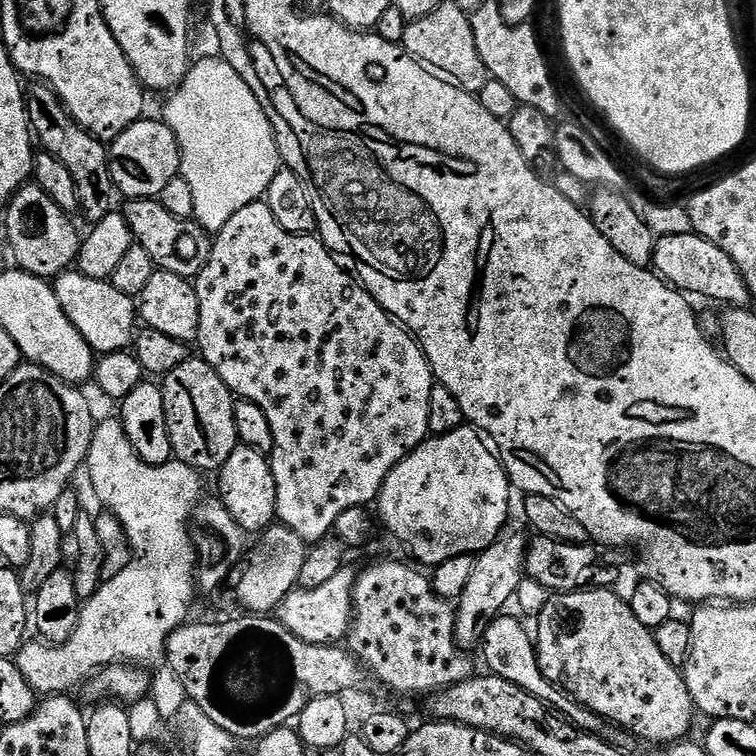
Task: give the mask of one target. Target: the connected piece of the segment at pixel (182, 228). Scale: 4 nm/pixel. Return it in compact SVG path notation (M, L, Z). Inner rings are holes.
M156 198L129 199L122 211L132 231L133 241L150 254L159 271L194 278L204 269L212 253L213 237L195 219L180 220Z

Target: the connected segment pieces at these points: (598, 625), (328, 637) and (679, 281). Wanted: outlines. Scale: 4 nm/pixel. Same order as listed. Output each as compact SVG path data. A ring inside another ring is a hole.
M586 587L579 591L549 595L545 599L544 609L540 611L540 615L535 621L535 624L534 641L537 662L539 664L538 672L544 675L550 683L556 685L561 691L571 696L576 703L584 705L590 711L594 711L598 715L603 716L609 725L615 726L617 729L621 729L633 737L637 738L637 736L641 736L642 739L649 740L652 744L671 746L683 741L687 737L684 735L691 730L692 719L697 719L698 713L696 704L690 696L690 690L686 688L686 682L684 681L681 669L677 665L671 664L666 658L666 654L662 654L662 650L658 650L658 642L656 641L653 629L642 626L642 622L638 622L638 618L634 618L634 610L632 609L631 603L625 597L623 600L616 593L616 590L613 590L611 587Z
M345 566L338 570L330 582L325 582L316 589L297 587L296 591L291 592L280 604L278 609L280 624L286 626L290 634L302 638L302 642L335 645L343 641L354 619L352 592L356 588L357 575L357 569Z
M693 231L659 237L656 249L652 251L651 267L660 279L667 280L673 288L685 294L705 296L708 300L729 300L727 303L734 308L749 307L748 286L730 254L726 254L726 250L718 250L714 242L697 236Z

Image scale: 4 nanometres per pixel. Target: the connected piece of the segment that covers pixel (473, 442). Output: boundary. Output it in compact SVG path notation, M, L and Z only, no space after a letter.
M472 426L432 436L386 478L378 497L378 520L408 547L413 561L435 566L450 558L479 554L505 531L514 488L499 455L483 439Z

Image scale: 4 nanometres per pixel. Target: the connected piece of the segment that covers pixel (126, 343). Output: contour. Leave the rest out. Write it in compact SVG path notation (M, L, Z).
M69 270L55 277L54 287L62 310L95 353L108 355L131 347L138 326L138 306L133 297L122 294L111 282L90 278L79 270Z

